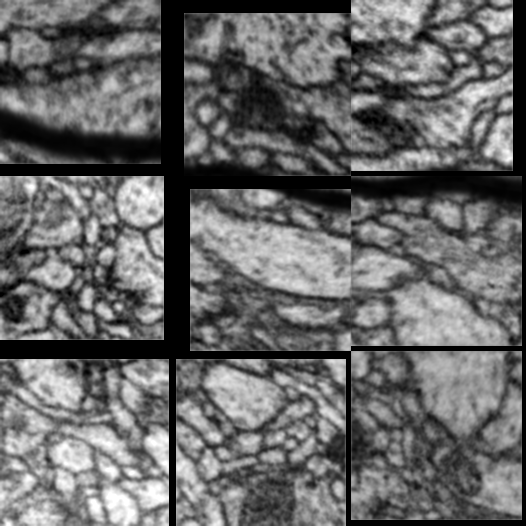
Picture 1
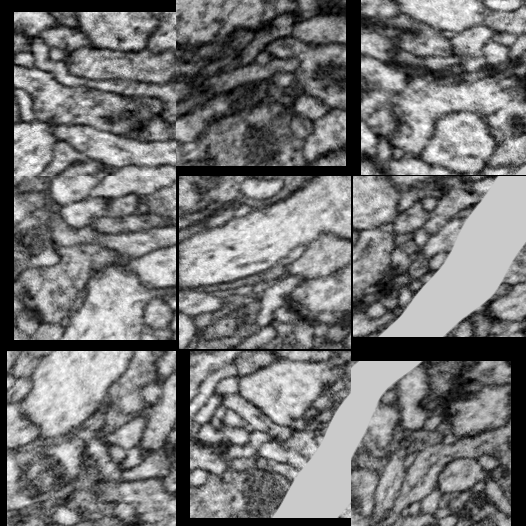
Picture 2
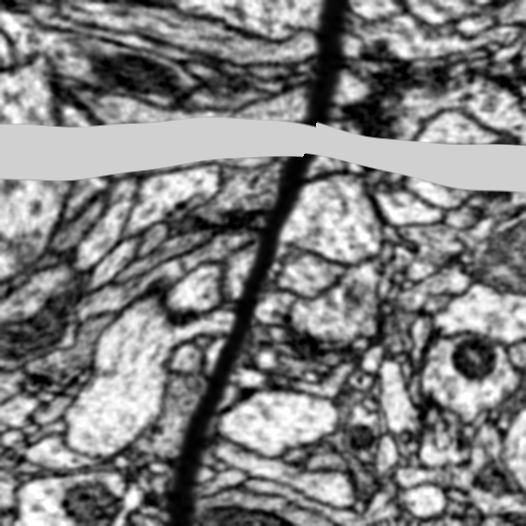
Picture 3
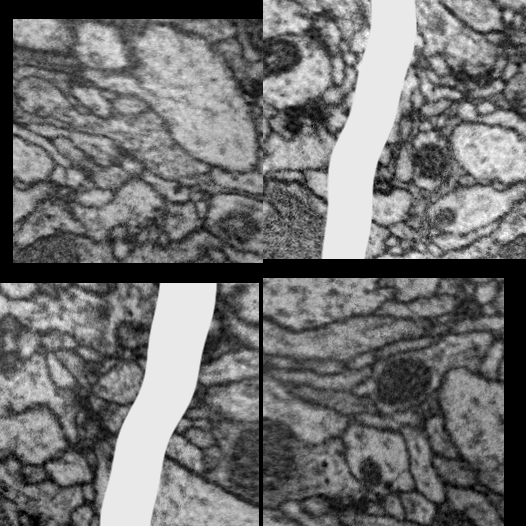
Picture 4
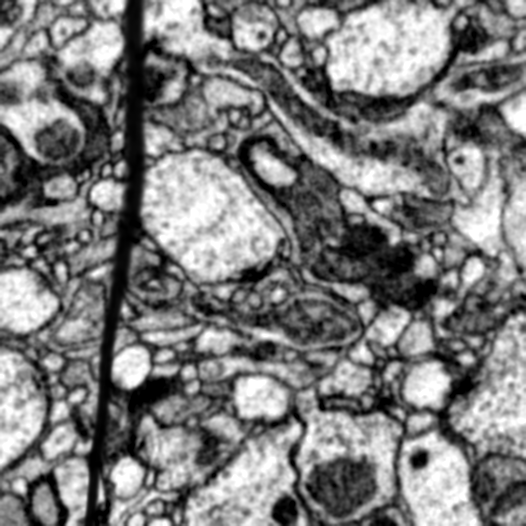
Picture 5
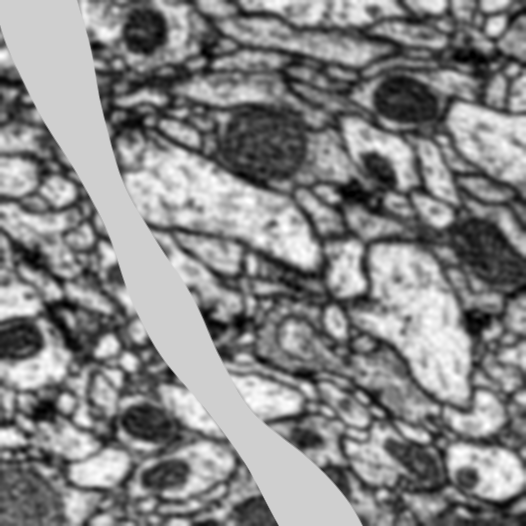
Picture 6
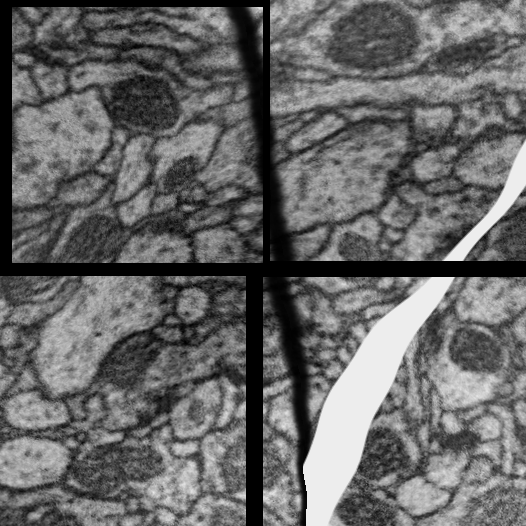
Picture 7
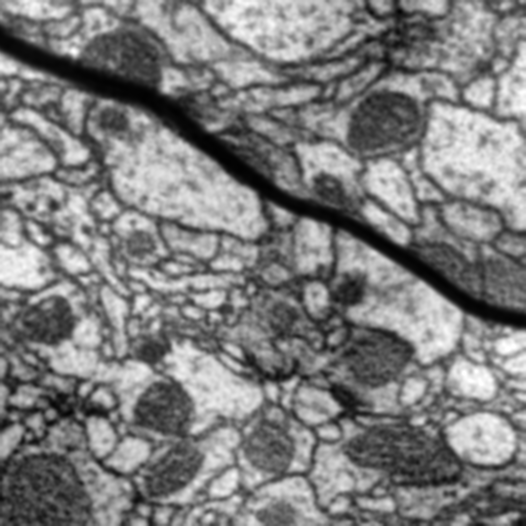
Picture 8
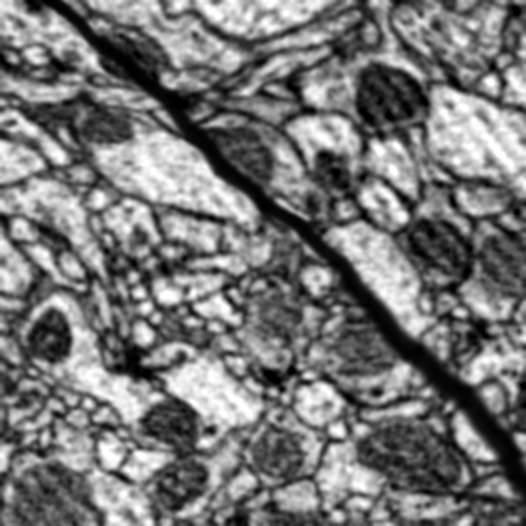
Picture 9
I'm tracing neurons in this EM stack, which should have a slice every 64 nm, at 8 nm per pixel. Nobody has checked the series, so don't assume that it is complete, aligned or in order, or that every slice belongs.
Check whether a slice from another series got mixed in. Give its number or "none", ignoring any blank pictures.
5

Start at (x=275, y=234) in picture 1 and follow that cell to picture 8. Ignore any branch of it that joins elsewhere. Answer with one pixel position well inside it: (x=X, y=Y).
(x=148, y=169)

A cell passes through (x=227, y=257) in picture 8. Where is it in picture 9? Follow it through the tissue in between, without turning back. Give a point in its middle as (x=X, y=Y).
(x=229, y=263)

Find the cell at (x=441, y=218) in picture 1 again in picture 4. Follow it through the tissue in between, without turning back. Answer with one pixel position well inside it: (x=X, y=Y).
(x=416, y=507)

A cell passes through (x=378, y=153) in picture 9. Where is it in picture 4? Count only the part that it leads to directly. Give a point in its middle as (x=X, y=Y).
(x=420, y=458)

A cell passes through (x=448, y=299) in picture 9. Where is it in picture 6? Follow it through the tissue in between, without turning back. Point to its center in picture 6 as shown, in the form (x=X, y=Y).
(x=480, y=305)

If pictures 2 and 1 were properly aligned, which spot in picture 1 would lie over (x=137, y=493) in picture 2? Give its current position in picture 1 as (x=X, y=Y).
(x=378, y=483)

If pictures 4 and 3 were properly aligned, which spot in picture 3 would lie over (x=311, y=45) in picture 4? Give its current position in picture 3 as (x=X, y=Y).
(x=438, y=345)

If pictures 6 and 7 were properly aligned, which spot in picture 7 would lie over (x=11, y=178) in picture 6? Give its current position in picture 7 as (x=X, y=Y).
(x=477, y=158)

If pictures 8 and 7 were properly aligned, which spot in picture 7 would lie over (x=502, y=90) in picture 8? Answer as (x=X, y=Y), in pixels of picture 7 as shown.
(x=29, y=78)

